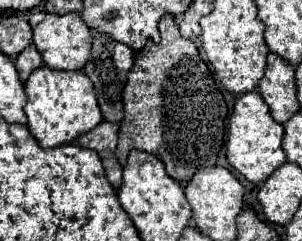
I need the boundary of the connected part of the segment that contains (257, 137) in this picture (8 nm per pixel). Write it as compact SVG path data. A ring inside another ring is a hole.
M248 91L236 97L234 111L228 121L226 159L238 173L242 173L252 183L264 181L274 169L278 169L286 161L286 153L282 149L282 137L284 137L282 125L274 121L268 105L264 103L258 91Z

